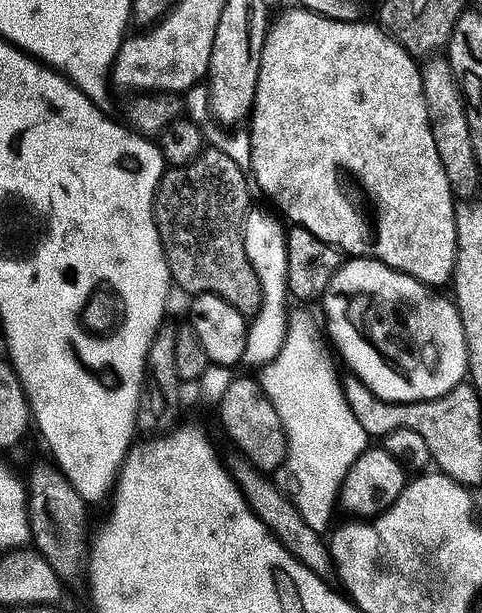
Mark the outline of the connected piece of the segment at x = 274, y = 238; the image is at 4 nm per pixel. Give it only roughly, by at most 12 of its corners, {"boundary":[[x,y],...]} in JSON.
{"boundary":[[250,210],[244,248],[263,301],[242,364],[260,369],[289,332],[286,224]]}

